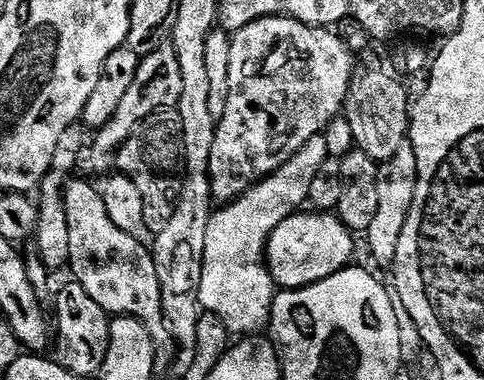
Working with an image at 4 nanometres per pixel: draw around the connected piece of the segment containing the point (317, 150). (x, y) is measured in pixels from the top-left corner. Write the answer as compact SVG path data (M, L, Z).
M322 135L312 138L271 177L251 185L241 197L219 208L219 213L211 212L208 235L204 235L204 275L200 275L198 303L205 312L224 319L224 327L232 335L245 339L265 334L270 328L276 286L265 266L266 244L284 219L309 202L312 179L331 156L326 139Z

